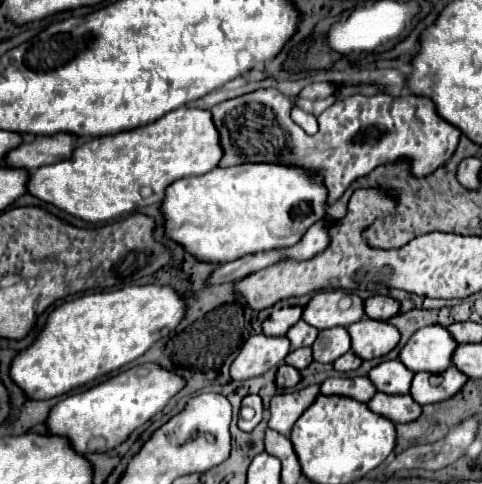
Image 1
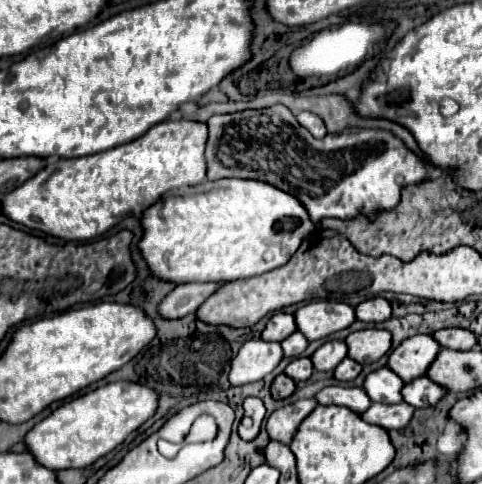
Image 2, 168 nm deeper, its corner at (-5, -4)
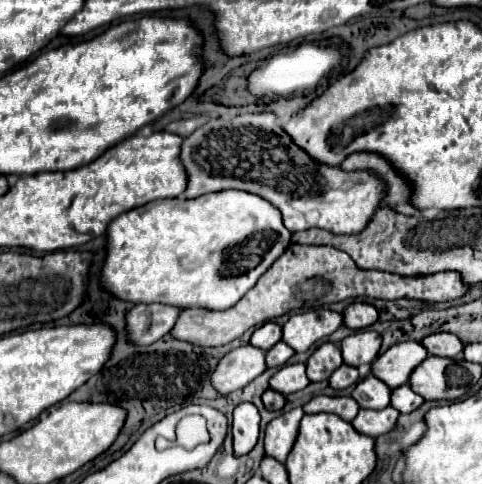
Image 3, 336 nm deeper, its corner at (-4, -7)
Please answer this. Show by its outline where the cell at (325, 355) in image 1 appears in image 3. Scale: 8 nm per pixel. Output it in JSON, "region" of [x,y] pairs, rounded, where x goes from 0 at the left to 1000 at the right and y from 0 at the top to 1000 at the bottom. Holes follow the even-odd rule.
{"region":[[[670,707],[637,744],[637,781],[645,789],[666,789],[687,777],[712,752],[703,715],[687,707]]]}

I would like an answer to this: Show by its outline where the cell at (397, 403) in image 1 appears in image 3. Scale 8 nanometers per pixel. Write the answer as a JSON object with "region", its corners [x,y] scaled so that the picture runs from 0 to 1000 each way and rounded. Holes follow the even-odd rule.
{"region":[[[803,839],[795,847],[745,847],[741,864],[728,876],[741,893],[782,905],[790,897],[811,893],[824,864],[828,864],[828,851],[815,839]]]}

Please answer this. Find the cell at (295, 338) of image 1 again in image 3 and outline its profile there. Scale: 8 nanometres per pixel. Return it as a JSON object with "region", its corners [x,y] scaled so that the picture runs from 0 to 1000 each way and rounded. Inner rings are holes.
{"region":[[[575,707],[562,723],[554,723],[554,756],[562,760],[562,756],[587,756],[587,752],[595,752],[595,744],[604,740],[612,731],[612,723],[600,715],[600,711],[591,711],[591,707]]]}

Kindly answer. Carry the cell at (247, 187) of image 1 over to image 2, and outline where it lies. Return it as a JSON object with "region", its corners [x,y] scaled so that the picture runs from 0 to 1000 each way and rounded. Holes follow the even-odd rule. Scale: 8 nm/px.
{"region":[[[456,370],[440,378],[423,374],[402,386],[357,390],[336,407],[336,415],[311,424],[311,432],[295,440],[295,473],[299,486],[286,498],[286,514],[307,548],[307,560],[332,581],[373,589],[373,585],[477,585],[585,552],[622,510],[631,490],[639,490],[656,469],[643,457],[631,424],[622,424],[622,415],[614,415],[606,403],[585,399],[581,390],[568,390],[544,374]]]}

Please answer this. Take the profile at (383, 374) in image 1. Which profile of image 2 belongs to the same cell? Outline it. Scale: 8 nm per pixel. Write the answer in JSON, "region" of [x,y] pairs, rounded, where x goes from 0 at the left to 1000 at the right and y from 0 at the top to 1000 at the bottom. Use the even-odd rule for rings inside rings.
{"region":[[[797,758],[797,762],[780,762],[780,767],[763,771],[751,800],[755,800],[759,816],[768,820],[768,829],[776,829],[776,833],[830,833],[834,795],[838,795],[838,787],[817,767]]]}

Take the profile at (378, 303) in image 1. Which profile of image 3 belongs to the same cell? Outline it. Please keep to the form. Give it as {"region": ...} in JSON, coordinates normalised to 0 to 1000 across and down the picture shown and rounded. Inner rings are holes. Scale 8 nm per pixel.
{"region":[[[741,624],[741,628],[728,628],[712,645],[712,653],[716,653],[716,674],[724,674],[732,682],[749,682],[749,678],[761,678],[786,661],[786,640],[774,628]]]}

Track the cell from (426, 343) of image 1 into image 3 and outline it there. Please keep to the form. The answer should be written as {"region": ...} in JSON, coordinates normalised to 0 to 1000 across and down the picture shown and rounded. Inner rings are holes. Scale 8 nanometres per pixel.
{"region":[[[828,707],[790,731],[770,764],[807,802],[828,802],[849,789],[849,773],[886,740],[886,723],[873,707]]]}

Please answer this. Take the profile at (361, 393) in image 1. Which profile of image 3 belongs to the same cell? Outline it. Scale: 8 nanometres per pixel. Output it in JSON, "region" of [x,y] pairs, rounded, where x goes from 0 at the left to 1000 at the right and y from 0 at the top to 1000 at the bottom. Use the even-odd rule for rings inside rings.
{"region":[[[649,818],[629,847],[637,855],[662,855],[662,851],[687,851],[707,860],[712,868],[728,872],[741,851],[745,851],[745,835],[741,826],[732,826],[728,818]]]}

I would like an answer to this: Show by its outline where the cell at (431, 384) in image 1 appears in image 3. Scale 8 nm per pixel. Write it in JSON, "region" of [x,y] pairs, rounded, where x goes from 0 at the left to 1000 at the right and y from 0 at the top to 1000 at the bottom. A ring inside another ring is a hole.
{"region":[[[836,793],[832,802],[820,802],[820,806],[811,810],[811,839],[824,843],[832,855],[849,855],[849,851],[865,847],[878,831],[882,831],[882,826],[878,826],[869,814],[861,814],[861,810],[849,802],[849,793]]]}

